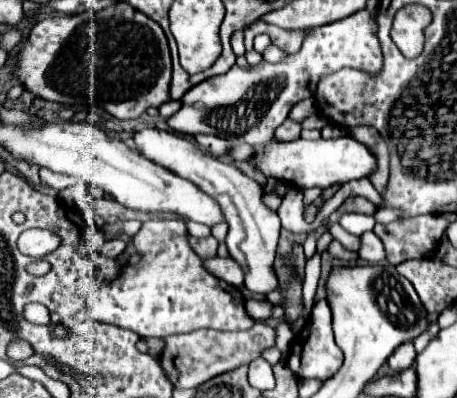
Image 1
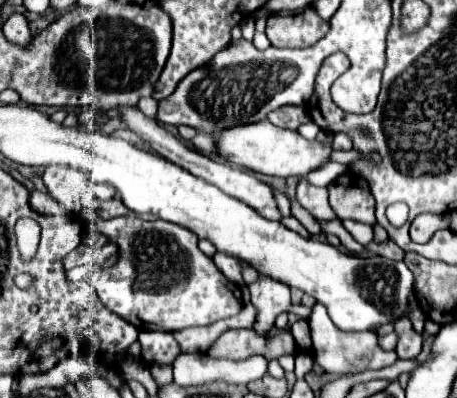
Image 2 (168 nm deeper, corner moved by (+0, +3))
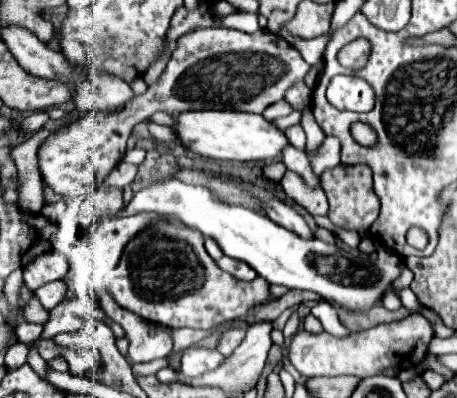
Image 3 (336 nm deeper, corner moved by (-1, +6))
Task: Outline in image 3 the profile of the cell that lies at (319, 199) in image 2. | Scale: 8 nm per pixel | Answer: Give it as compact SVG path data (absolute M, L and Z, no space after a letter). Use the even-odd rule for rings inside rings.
M290 146L282 154L282 160L284 160L284 164L286 164L288 170L296 172L306 182L306 186L310 186L310 188L318 188L320 186L320 178L310 168L310 160L308 160L308 156L306 156L304 150L298 150L298 148Z

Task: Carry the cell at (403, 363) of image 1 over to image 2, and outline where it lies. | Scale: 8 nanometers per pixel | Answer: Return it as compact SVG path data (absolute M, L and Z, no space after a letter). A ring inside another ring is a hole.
M409 317L397 319L395 331L399 333L399 343L397 343L397 355L399 355L399 359L415 359L421 353L423 339L421 339L419 333L413 331L411 319Z

